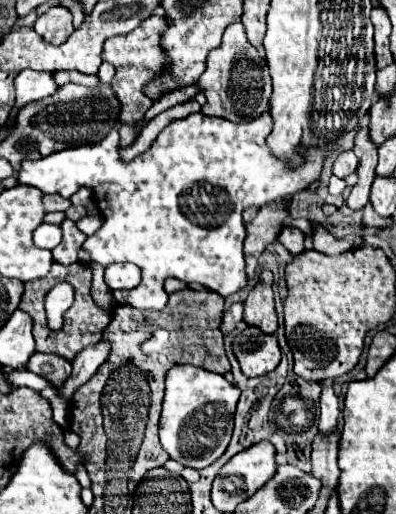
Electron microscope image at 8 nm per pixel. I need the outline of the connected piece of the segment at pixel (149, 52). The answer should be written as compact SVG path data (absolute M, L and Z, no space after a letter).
M150 16L150 20L146 20L142 26L138 26L132 34L112 36L104 42L102 60L110 62L116 68L112 88L118 96L118 102L120 102L118 122L124 126L134 126L136 132L142 130L144 114L154 104L154 100L150 100L150 96L144 94L146 84L152 84L154 80L160 80L162 76L170 74L168 52L160 46L160 40L162 40L162 34L166 28L168 28L168 20L164 16Z

